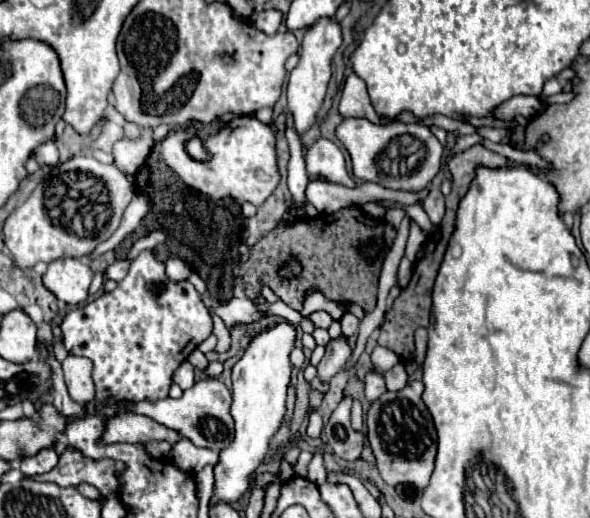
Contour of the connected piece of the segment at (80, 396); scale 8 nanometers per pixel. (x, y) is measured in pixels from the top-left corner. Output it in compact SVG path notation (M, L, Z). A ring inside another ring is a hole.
M67 355L63 361L63 373L65 373L65 385L69 389L69 395L77 403L87 403L91 395L95 395L95 385L91 379L91 361L87 357Z

